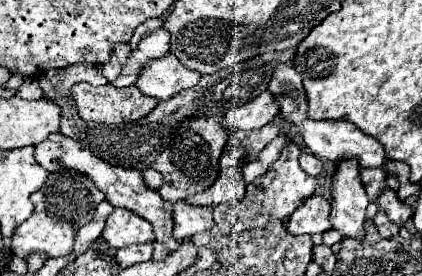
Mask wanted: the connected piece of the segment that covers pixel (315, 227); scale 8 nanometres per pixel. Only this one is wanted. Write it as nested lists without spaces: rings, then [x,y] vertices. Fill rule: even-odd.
[[[312,196],[308,202],[302,202],[302,206],[292,214],[288,222],[290,234],[324,234],[332,228],[330,220],[330,202],[324,196]]]

